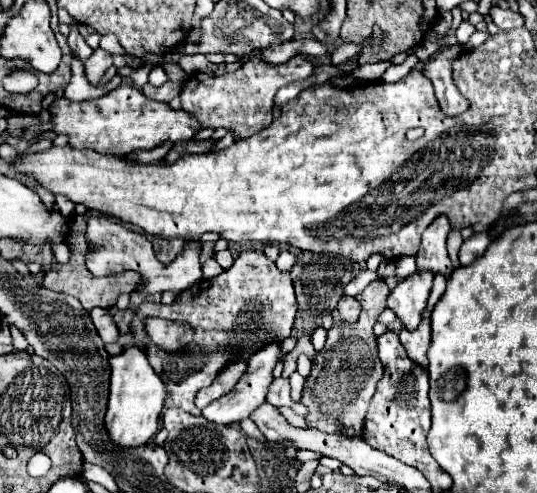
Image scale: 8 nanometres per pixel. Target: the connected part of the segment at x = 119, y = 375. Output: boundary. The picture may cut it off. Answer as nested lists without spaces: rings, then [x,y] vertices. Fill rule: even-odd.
[[[128,344],[118,356],[110,358],[110,398],[106,410],[106,428],[114,444],[124,448],[146,444],[158,430],[158,418],[164,408],[168,390],[152,370],[146,352],[140,346]]]

